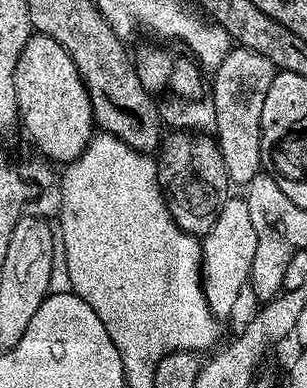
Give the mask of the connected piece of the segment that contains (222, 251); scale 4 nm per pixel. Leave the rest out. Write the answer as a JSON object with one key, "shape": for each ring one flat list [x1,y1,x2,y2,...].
{"shape":[[230,196,221,205,215,224,203,235,201,242,201,268,205,298,209,309,218,319,224,320,237,306,241,289,250,285,249,273,255,260,255,227,251,224,251,211,244,197]]}

